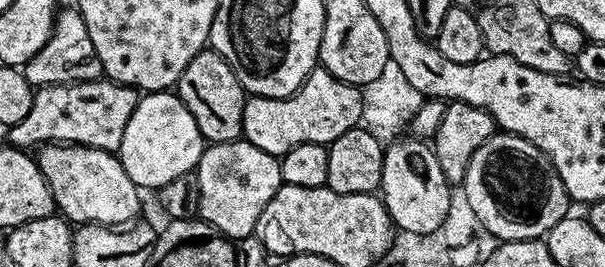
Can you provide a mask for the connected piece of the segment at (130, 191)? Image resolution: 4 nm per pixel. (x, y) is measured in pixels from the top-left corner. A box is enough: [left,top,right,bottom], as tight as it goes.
[37,144,141,226]

